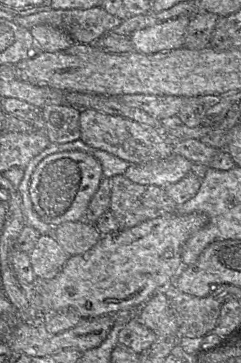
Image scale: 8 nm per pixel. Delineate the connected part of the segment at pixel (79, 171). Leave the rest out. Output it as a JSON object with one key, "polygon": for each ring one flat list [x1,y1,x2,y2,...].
{"polygon":[[68,151,46,157,37,167,31,182,31,202,39,218,52,227,85,219,88,205,103,176,101,163,92,155]]}

